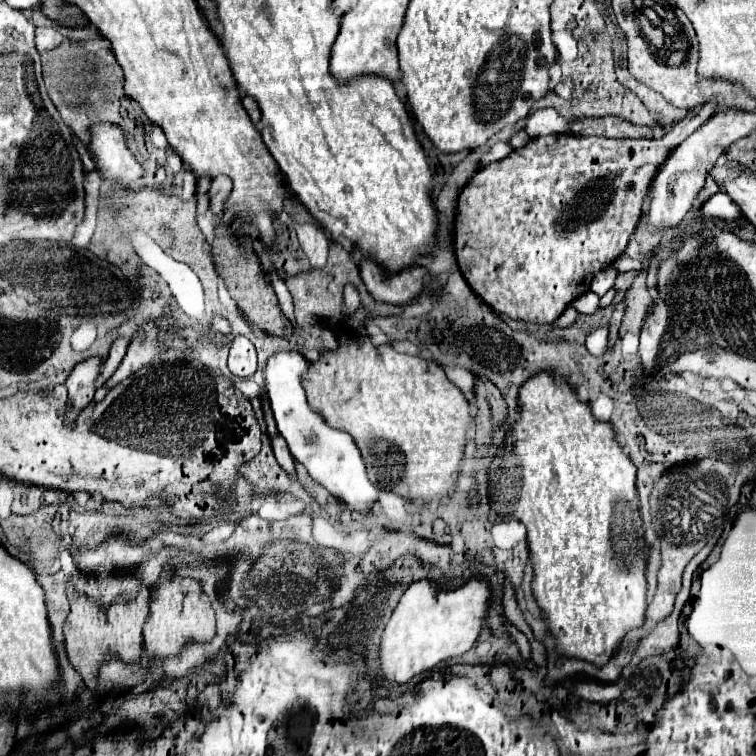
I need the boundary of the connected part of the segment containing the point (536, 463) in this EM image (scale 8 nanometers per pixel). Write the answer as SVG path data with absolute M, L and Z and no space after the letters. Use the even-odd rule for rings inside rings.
M541 371L537 375L533 375L531 379L527 379L521 389L519 389L519 419L515 425L507 427L505 431L505 443L497 449L497 455L491 459L491 465L487 469L487 479L489 479L489 503L491 503L491 511L489 517L495 519L495 515L499 517L513 517L519 519L521 523L525 523L527 533L529 533L529 557L533 561L533 569L535 569L535 579L533 579L533 593L535 599L547 619L549 631L553 633L555 641L557 641L557 651L567 655L567 657L577 657L583 661L589 661L597 667L605 665L613 651L619 647L619 643L623 641L625 633L629 629L641 627L645 621L645 609L647 609L647 581L645 581L645 565L647 565L647 543L643 537L643 527L641 527L641 515L639 515L639 499L637 499L637 489L635 489L635 467L631 463L631 459L625 455L625 451L619 447L617 439L615 439L615 431L611 427L611 423L599 421L593 417L589 403L583 403L577 399L575 389L567 383L555 383L555 375L551 371Z

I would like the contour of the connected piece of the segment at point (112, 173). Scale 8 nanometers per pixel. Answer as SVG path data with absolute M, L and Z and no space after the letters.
M109 123L93 127L91 155L97 163L97 171L113 179L115 183L137 183L143 173L141 165L125 145L125 135L121 133L121 129Z

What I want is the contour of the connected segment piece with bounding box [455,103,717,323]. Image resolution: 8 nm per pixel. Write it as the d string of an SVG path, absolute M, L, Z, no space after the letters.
M705 103L699 105L697 109L691 109L687 113L687 117L679 123L673 125L673 129L663 135L661 139L601 139L601 137L577 137L577 135L547 135L547 137L535 137L531 139L525 147L521 149L513 149L505 159L497 161L497 163L489 163L489 167L481 169L459 193L457 199L457 219L455 219L455 255L457 255L457 263L459 269L465 277L465 281L471 285L471 289L487 303L491 305L497 313L505 313L513 319L521 319L521 321L535 321L535 323L553 323L563 309L579 295L583 295L589 285L591 279L597 271L609 267L617 255L621 255L627 247L627 241L631 237L631 233L637 227L637 221L641 217L641 205L643 205L643 197L649 191L651 179L655 177L657 169L661 167L661 163L667 159L671 147L677 147L681 141L685 141L693 131L697 131L703 123L707 123L717 111L717 103Z

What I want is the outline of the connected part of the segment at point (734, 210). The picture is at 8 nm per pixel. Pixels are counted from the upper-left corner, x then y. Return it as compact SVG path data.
M715 193L713 197L709 197L701 209L701 213L705 217L715 217L715 219L733 219L737 221L741 217L741 211L737 205L733 205L733 201L723 193Z

